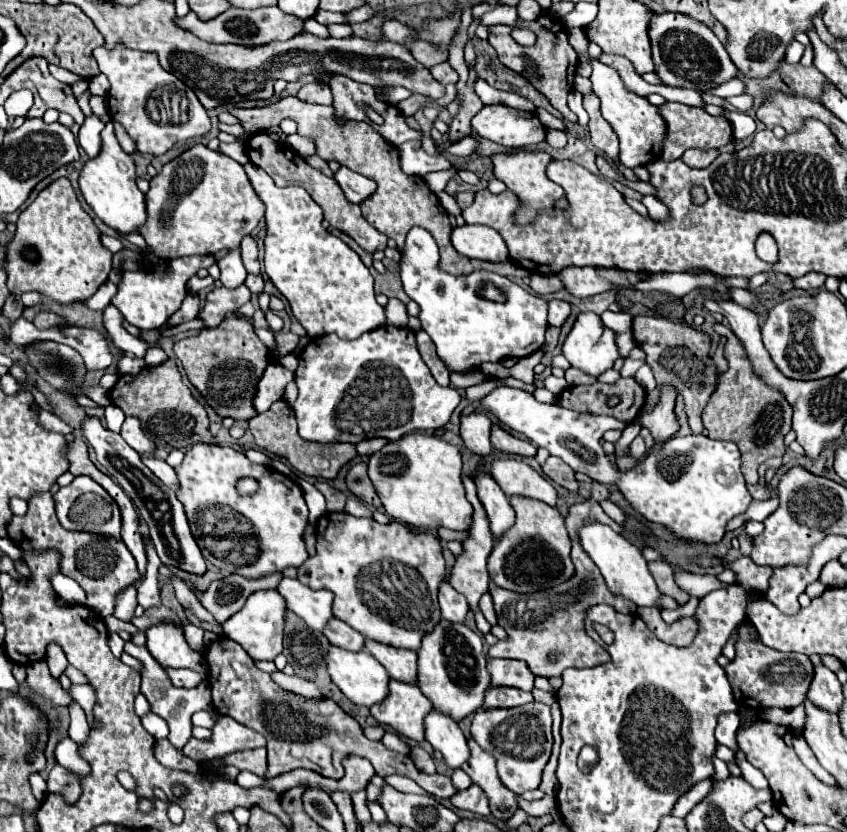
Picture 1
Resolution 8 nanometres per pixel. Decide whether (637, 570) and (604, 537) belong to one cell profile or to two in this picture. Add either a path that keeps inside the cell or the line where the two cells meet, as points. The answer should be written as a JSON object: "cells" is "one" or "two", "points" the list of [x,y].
{"cells":"one","points":[[618,552]]}

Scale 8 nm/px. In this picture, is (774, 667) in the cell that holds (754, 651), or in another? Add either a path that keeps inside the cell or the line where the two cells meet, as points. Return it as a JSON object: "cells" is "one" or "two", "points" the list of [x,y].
{"cells":"one","points":[[762,666]]}

